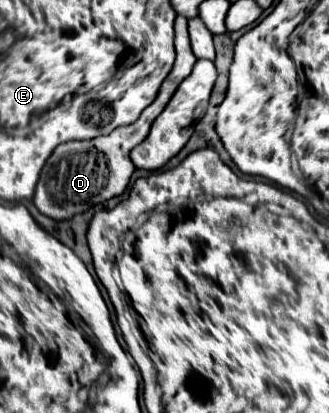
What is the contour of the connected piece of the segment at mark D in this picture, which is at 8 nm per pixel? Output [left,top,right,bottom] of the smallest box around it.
[33,17,197,221]

